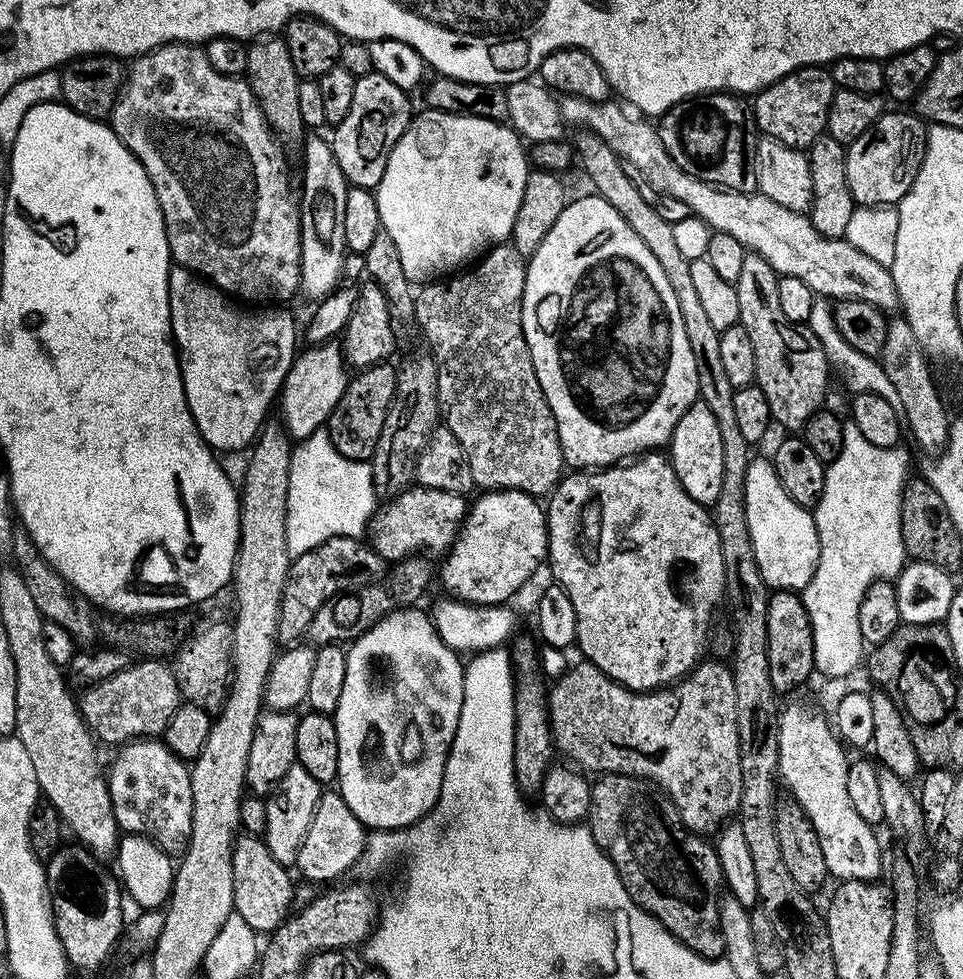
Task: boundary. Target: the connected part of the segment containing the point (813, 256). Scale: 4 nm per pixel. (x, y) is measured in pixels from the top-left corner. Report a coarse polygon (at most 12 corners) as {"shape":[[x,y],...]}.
{"shape":[[561,95],[653,193],[820,298],[901,307],[891,268],[805,213],[702,182],[619,103]]}

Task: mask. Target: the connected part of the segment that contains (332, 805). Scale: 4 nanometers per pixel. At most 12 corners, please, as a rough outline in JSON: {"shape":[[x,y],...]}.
{"shape":[[321,791],[295,871],[336,882],[364,853],[364,823]]}

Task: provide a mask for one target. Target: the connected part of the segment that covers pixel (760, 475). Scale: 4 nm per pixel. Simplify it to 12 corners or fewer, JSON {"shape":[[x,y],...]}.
{"shape":[[768,458],[746,470],[750,542],[769,589],[799,593],[818,566],[815,515]]}

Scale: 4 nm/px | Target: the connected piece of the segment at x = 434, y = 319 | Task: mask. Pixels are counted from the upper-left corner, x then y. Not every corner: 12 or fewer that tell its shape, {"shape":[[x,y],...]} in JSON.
{"shape":[[511,243],[415,293],[477,489],[566,465]]}

